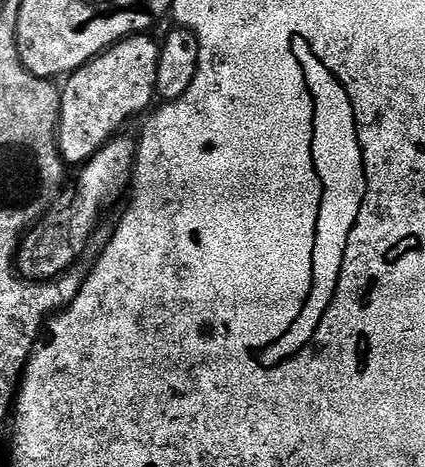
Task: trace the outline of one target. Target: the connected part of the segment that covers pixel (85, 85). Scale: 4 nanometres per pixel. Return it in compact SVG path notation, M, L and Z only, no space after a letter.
M147 33L128 35L62 80L57 138L59 155L64 164L82 165L92 159L110 139L122 132L119 130L130 119L137 118L139 114L142 116L156 102L155 86L161 43L158 38L155 40L151 37Z

